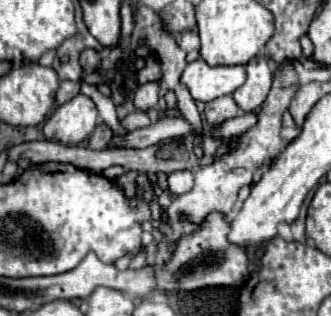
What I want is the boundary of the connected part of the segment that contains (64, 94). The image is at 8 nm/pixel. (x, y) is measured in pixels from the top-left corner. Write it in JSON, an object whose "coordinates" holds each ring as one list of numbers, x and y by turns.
{"coordinates":[[61,82,59,90,55,94,55,106,61,106,61,104,69,102,77,94,79,94,79,82]]}

